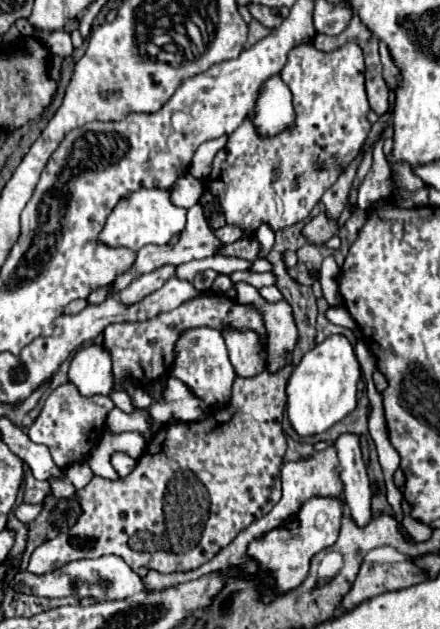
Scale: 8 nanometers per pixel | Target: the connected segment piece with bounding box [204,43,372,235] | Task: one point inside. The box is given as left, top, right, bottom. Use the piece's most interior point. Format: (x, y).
(252, 179)

